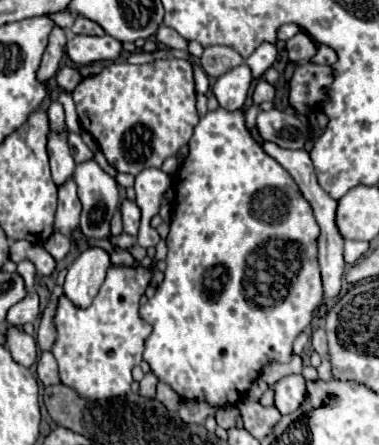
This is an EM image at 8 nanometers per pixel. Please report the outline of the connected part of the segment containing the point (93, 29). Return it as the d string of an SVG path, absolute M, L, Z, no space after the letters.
M83 16L75 18L75 24L73 24L71 32L73 34L89 34L89 36L105 36L105 30L99 24L95 24L95 22L91 22Z

